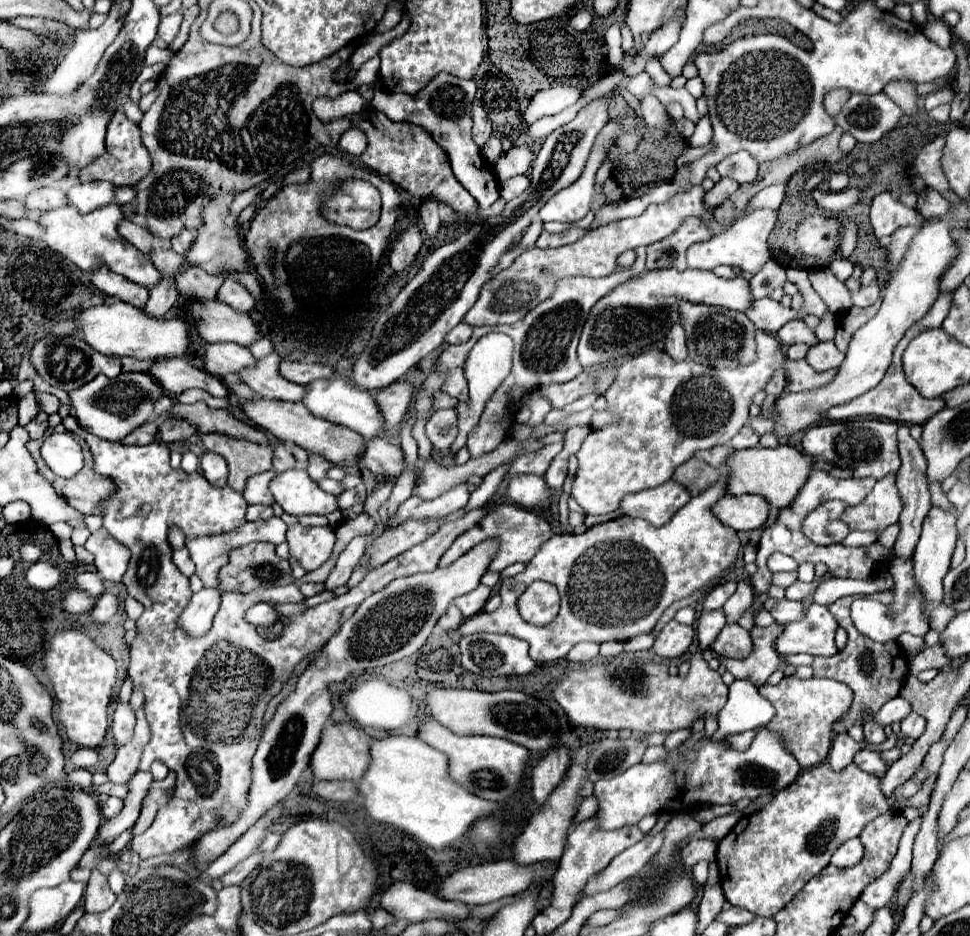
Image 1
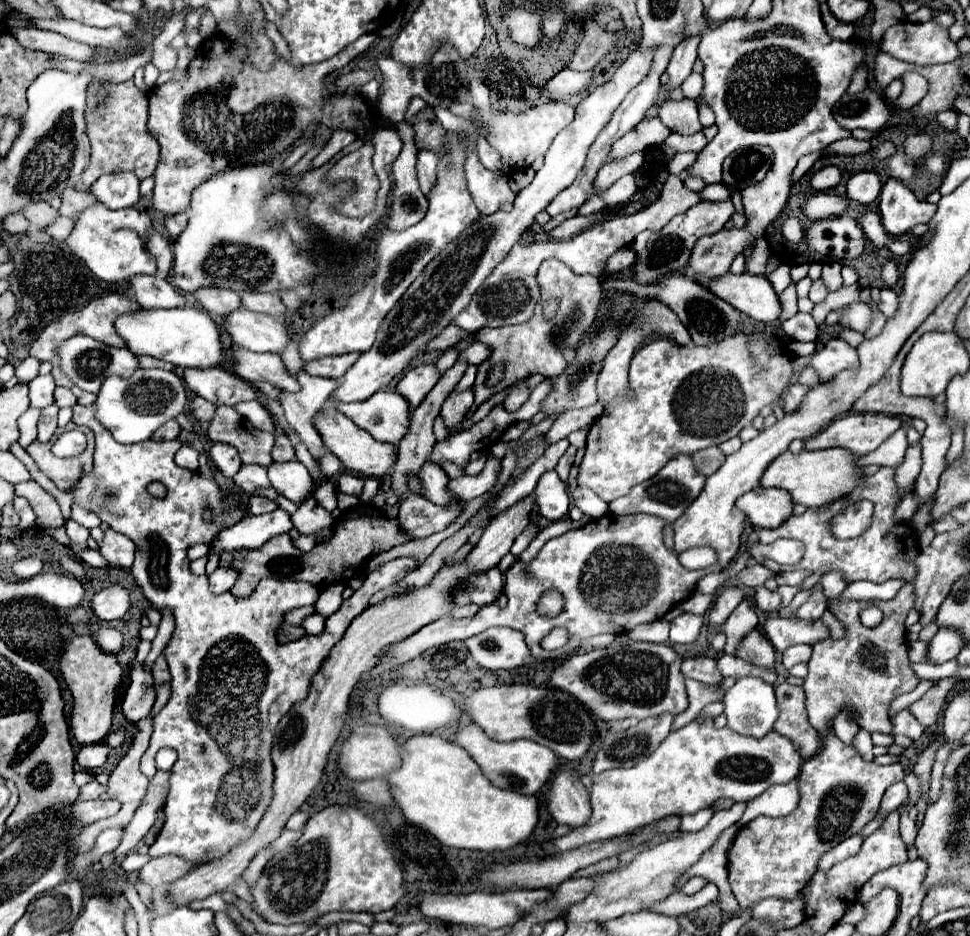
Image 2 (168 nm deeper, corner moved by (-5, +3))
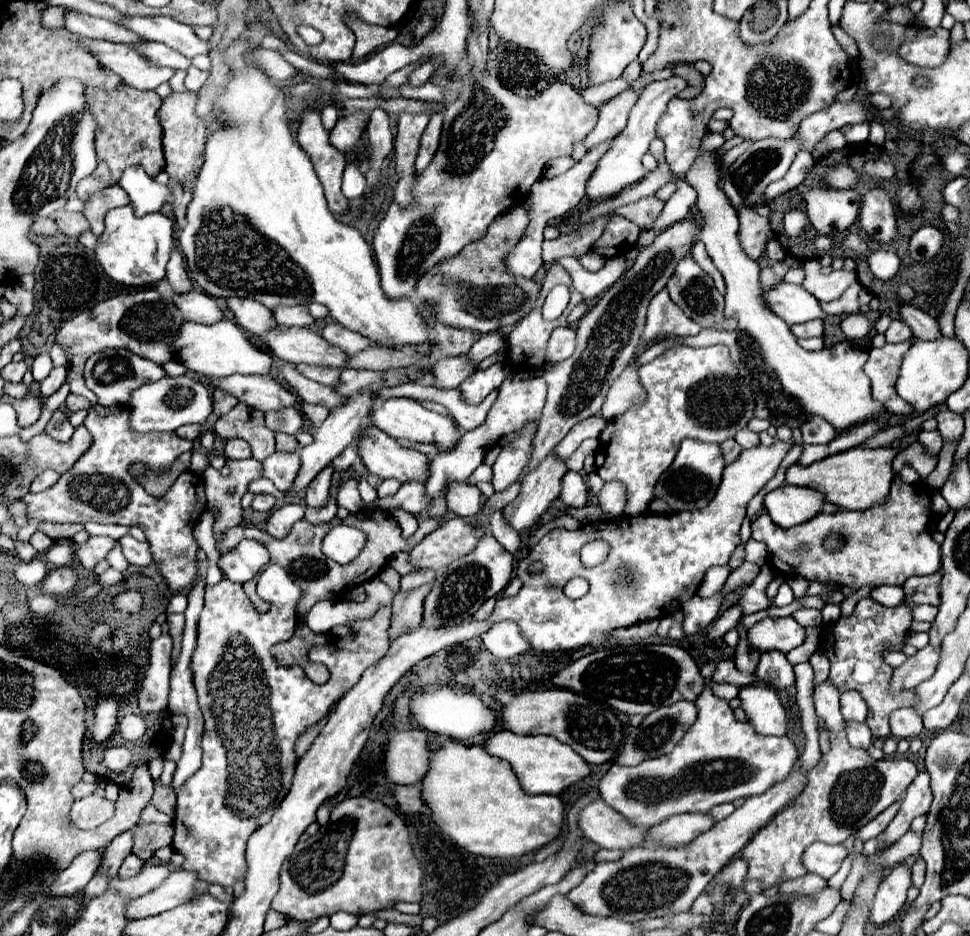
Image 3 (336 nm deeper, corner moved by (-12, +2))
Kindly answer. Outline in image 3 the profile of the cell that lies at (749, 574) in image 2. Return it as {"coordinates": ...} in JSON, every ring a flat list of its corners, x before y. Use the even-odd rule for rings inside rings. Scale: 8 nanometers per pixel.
{"coordinates":[[744,561,736,571,730,573,728,581,724,583,724,593,730,593,730,591,734,591,740,585,748,585,758,575,758,571,760,571,758,565,750,563,750,561]]}

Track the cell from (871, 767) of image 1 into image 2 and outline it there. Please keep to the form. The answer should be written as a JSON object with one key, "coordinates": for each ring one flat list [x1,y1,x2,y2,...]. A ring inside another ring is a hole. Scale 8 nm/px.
{"coordinates":[[859,730,859,734,857,734,857,738,853,740,853,746,855,746,855,750,861,754,861,758,863,760,867,760,867,762,873,762,873,744,871,744,871,734,867,732,867,730]]}

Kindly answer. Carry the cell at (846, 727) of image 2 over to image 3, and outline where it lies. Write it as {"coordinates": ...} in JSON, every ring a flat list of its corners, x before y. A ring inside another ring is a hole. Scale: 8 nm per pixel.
{"coordinates":[[846,691,840,695,840,709,846,721,866,721,868,707,858,691]]}

